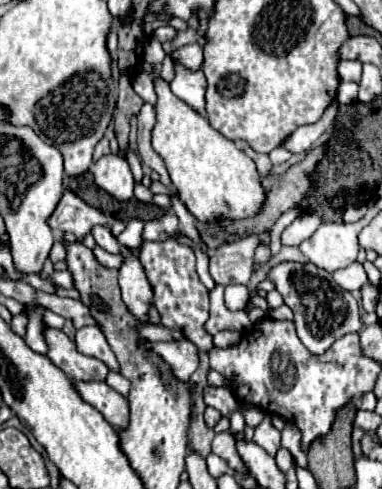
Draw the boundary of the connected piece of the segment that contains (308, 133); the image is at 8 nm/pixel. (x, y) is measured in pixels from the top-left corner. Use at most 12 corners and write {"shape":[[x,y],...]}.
{"shape":[[329,105],[319,121],[299,127],[283,147],[305,153],[331,127],[337,107]]}

